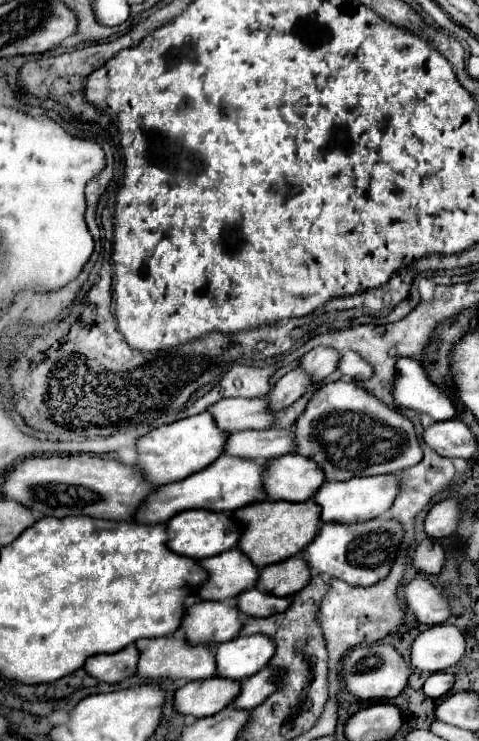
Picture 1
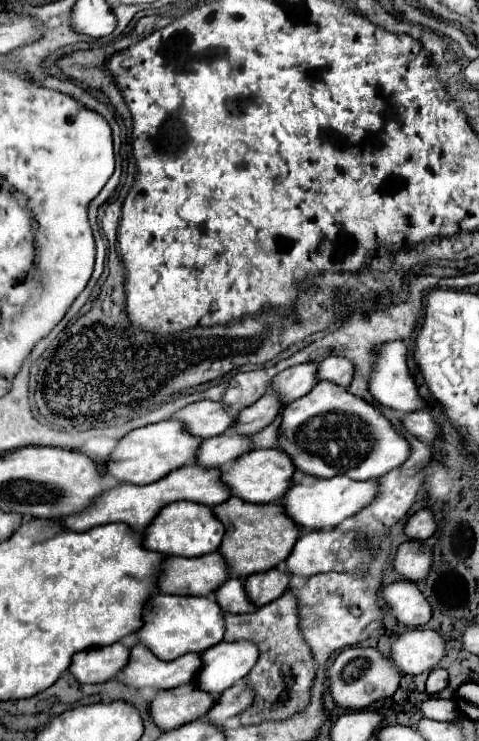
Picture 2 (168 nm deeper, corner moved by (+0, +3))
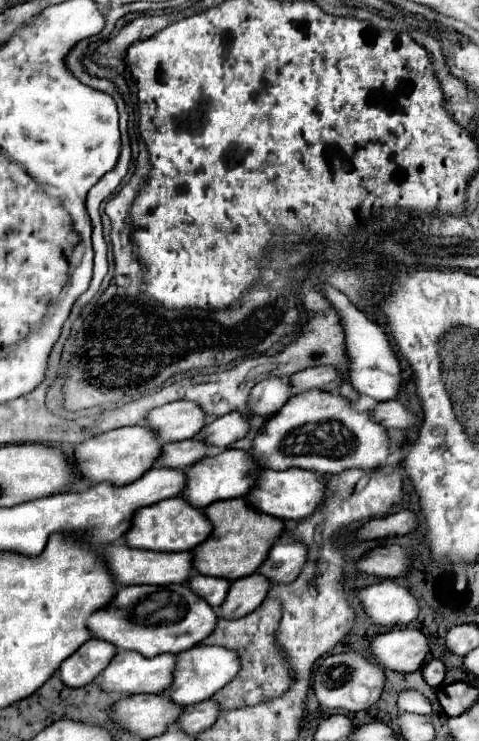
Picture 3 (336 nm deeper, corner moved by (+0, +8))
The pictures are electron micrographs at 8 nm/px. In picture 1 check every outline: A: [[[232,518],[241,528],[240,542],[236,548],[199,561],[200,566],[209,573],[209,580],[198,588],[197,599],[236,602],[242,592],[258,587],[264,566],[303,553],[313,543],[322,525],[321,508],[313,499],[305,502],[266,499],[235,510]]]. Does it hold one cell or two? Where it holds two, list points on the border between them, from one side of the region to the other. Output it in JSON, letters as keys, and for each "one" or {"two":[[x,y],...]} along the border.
{"A":{"two":[[236,547],[248,557],[260,569]]}}

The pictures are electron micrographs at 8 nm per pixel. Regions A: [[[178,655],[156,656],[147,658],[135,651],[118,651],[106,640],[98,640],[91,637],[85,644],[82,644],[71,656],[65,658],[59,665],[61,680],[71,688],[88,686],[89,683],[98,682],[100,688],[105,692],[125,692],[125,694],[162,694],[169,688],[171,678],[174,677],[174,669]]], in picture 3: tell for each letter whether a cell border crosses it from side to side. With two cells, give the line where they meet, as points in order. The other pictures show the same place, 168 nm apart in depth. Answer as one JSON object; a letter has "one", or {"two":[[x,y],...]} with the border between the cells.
{"A":{"two":[[117,650],[109,663],[97,676],[97,680]]}}

